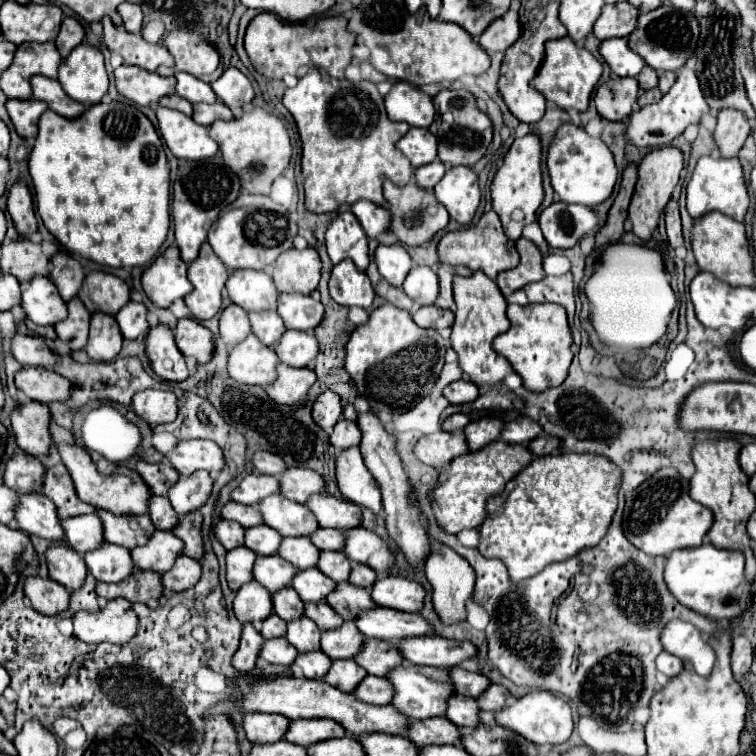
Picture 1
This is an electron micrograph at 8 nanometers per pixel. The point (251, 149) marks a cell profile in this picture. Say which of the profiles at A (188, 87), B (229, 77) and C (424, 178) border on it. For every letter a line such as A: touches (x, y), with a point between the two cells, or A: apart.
A: touches (205, 102)
B: touches (225, 104)
C: apart

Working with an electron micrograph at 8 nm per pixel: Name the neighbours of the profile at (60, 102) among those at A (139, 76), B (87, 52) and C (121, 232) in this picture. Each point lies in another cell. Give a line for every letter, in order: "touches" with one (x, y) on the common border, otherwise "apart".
A: apart
B: touches (69, 95)
C: touches (63, 115)

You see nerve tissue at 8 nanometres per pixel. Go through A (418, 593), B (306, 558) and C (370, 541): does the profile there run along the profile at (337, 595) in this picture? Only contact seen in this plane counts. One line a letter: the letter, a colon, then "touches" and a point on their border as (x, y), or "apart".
A: touches (371, 597)
B: apart
C: apart

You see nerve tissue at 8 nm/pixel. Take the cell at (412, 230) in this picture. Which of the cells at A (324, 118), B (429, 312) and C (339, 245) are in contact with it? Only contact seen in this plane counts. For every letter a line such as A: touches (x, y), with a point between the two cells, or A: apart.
A: touches (393, 183)
B: apart
C: apart

